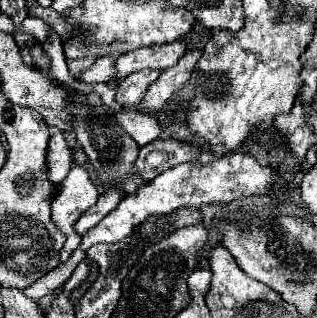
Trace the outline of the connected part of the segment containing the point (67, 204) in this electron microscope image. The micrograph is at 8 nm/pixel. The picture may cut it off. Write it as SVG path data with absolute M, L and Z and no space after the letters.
M74 166L66 180L58 186L58 192L52 200L52 218L58 230L66 236L66 244L60 250L60 260L66 262L72 252L78 248L80 240L74 232L74 222L80 214L84 214L90 206L94 206L98 200L98 188L90 180L90 174L86 168Z

